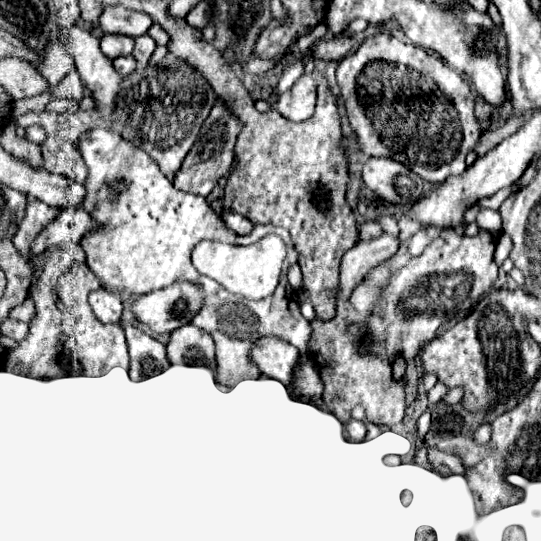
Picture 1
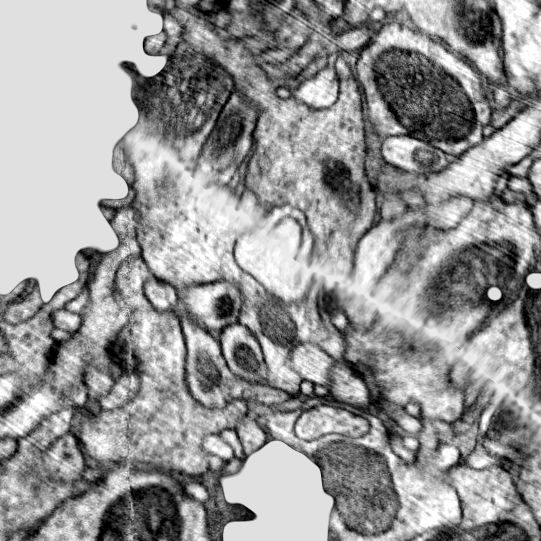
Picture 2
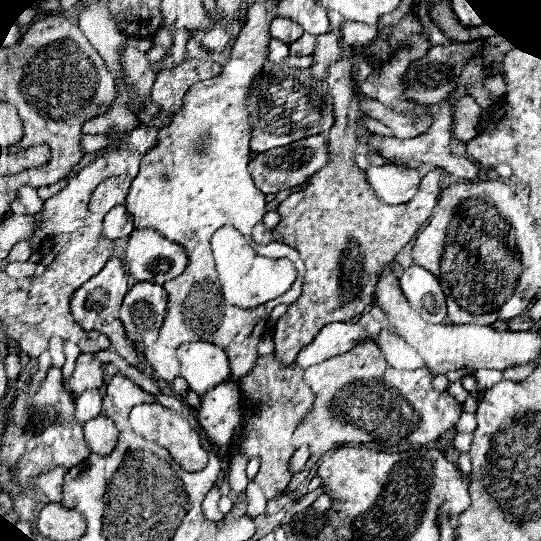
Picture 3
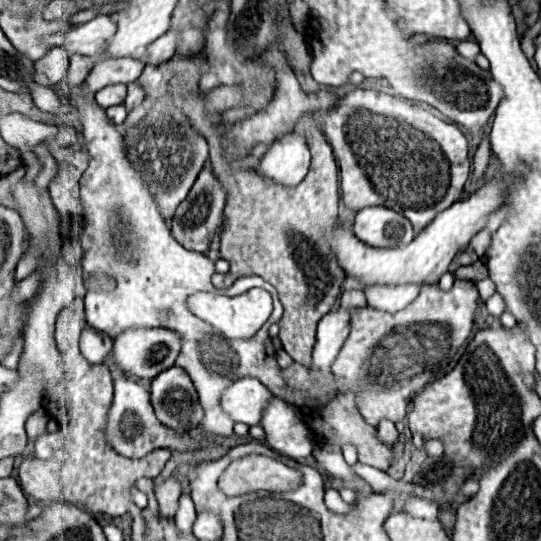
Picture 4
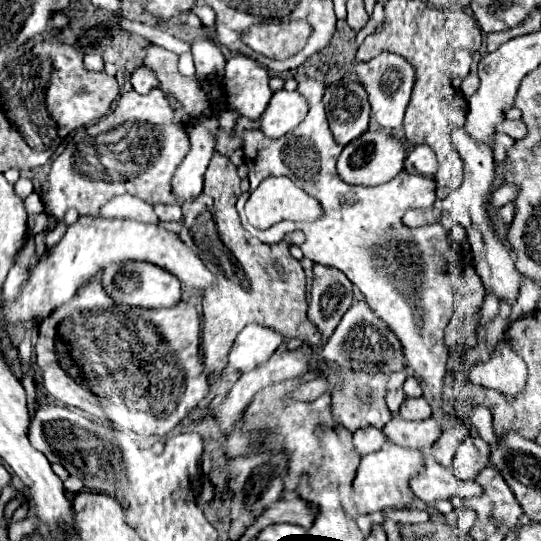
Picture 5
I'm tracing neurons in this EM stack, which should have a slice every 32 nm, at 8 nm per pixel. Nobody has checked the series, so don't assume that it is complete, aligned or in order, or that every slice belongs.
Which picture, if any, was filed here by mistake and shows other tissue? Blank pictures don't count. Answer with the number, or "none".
none

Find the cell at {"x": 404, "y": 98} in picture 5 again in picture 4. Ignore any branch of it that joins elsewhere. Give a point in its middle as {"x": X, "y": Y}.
{"x": 130, "y": 427}

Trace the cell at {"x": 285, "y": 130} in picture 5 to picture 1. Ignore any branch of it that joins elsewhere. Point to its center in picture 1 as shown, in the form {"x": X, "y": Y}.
{"x": 276, "y": 359}

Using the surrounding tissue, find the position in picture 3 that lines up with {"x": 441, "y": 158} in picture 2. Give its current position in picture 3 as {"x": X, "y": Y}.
{"x": 440, "y": 314}

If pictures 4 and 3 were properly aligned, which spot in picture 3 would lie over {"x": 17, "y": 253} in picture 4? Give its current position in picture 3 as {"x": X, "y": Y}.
{"x": 93, "y": 110}

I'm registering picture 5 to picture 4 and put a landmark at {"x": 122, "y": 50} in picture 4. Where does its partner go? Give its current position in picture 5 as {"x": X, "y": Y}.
{"x": 402, "y": 455}

